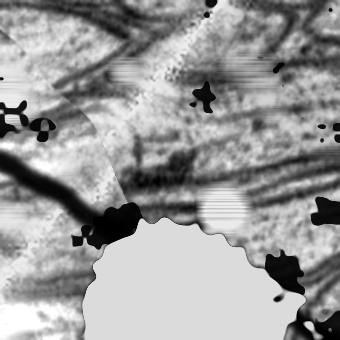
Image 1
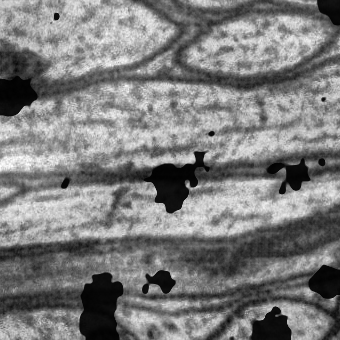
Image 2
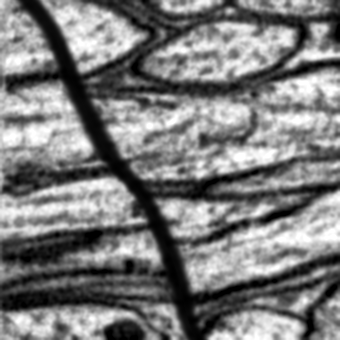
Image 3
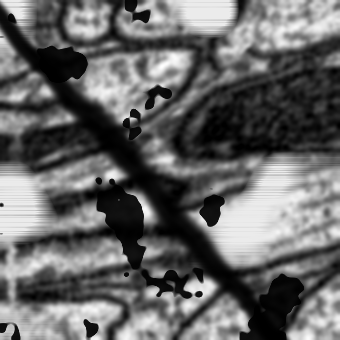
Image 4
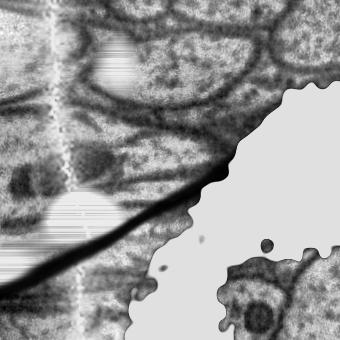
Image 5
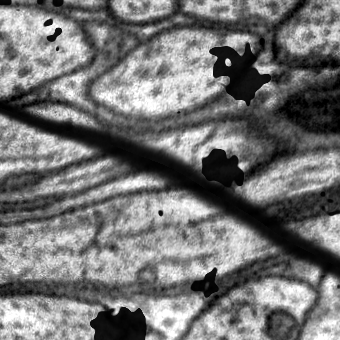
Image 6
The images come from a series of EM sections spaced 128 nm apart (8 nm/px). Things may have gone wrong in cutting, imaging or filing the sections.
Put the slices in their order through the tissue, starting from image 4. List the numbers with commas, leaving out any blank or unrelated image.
4, 5, 6, 1, 3, 2

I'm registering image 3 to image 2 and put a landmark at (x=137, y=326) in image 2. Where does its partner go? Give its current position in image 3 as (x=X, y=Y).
(x=159, y=315)

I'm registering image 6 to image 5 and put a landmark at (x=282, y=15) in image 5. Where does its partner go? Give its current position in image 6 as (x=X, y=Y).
(x=267, y=15)

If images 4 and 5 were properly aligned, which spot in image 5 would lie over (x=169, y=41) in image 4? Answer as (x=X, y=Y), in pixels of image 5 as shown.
(x=211, y=30)

